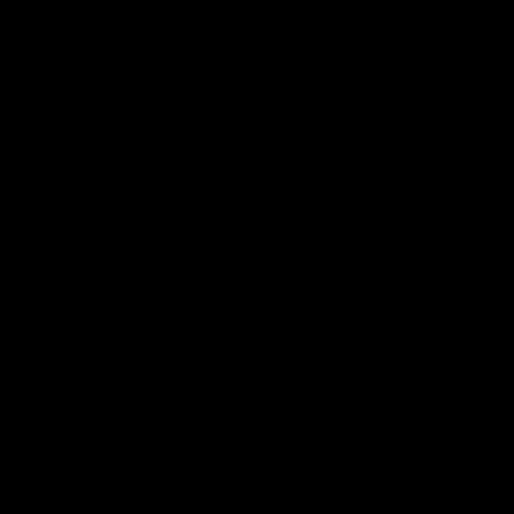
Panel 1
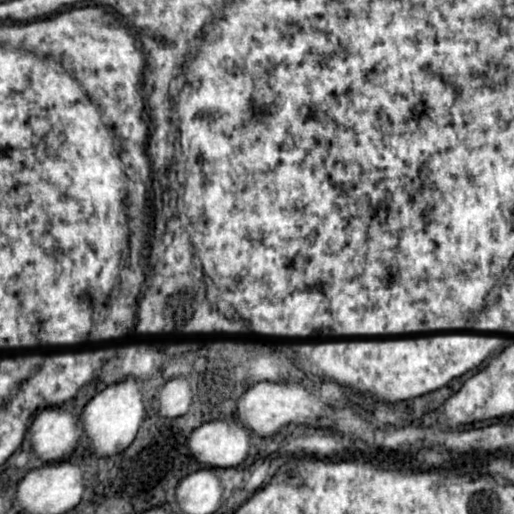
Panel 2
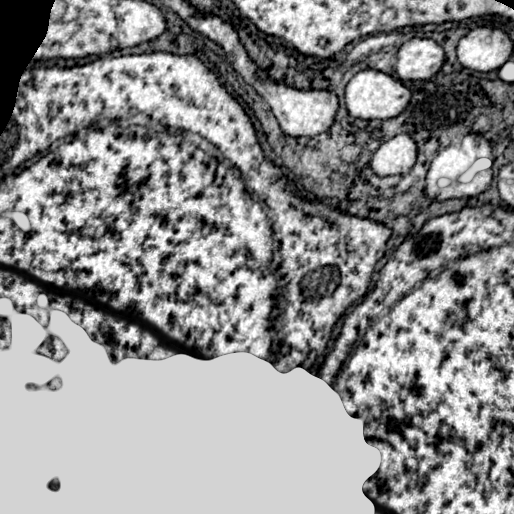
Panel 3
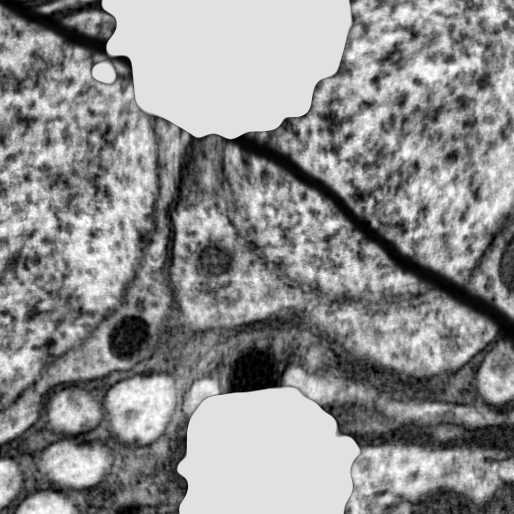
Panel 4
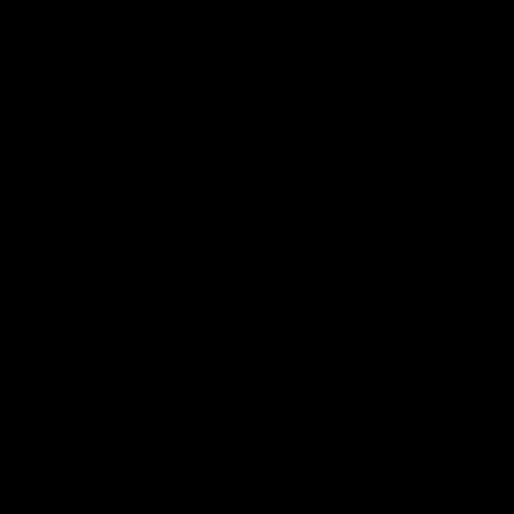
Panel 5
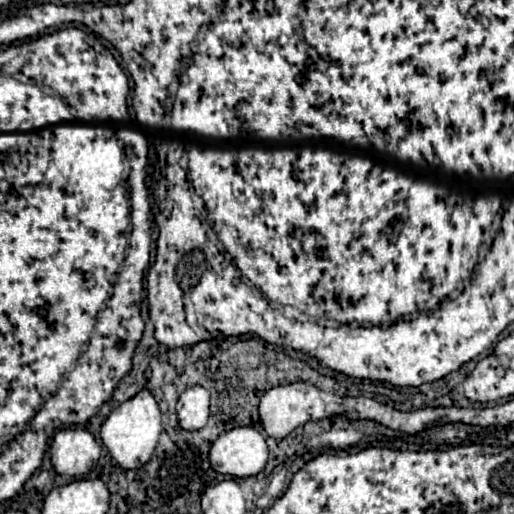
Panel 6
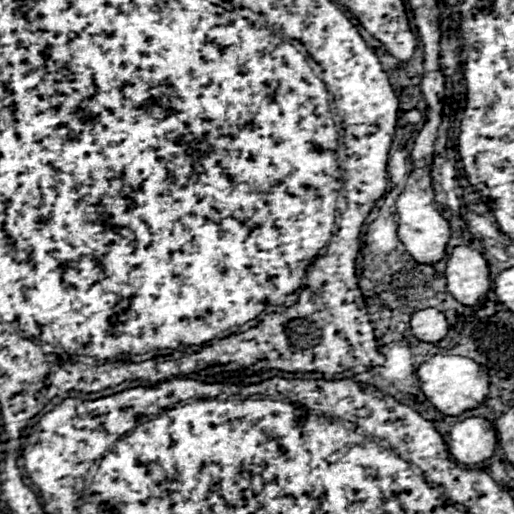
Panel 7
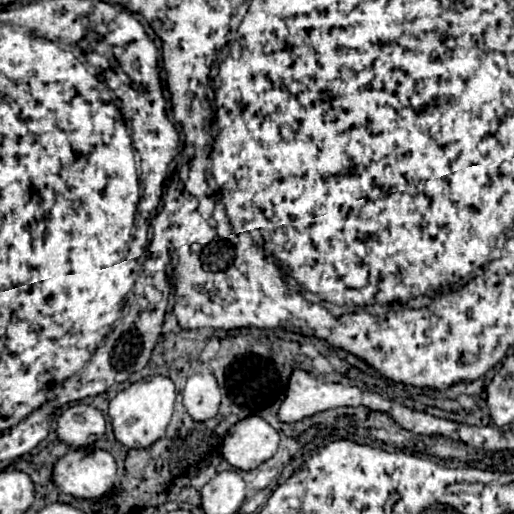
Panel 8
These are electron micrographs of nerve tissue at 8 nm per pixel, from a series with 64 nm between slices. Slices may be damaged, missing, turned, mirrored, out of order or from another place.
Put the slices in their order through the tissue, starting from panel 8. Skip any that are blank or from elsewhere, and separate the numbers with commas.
8, 4, 3, 6, 2, 7

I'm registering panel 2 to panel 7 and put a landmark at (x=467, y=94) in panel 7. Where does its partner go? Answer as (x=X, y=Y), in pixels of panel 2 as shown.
(x=395, y=477)

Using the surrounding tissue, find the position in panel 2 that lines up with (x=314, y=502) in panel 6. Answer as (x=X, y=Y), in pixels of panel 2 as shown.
(x=292, y=502)

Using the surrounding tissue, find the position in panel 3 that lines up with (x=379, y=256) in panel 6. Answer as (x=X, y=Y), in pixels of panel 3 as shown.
(x=159, y=188)

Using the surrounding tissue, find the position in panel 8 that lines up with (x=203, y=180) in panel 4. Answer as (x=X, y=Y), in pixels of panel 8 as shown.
(x=185, y=188)

